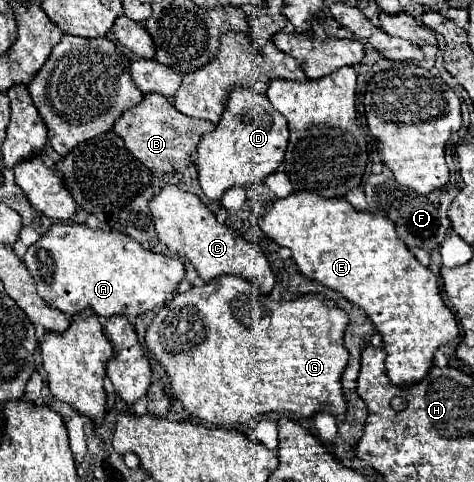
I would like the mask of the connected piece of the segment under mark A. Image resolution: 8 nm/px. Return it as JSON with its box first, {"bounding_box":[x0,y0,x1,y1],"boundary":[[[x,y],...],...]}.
{"bounding_box":[24,223,186,319],"boundary":[[[74,223],[52,225],[52,229],[46,235],[42,235],[34,245],[30,245],[24,263],[36,281],[38,295],[46,303],[58,307],[68,319],[72,319],[76,313],[84,309],[90,309],[94,315],[104,319],[112,315],[124,315],[128,319],[134,319],[146,311],[156,311],[166,301],[166,297],[172,291],[176,291],[178,283],[184,279],[186,273],[180,259],[146,251],[138,241],[130,239],[124,233],[90,229],[86,225]]]}

